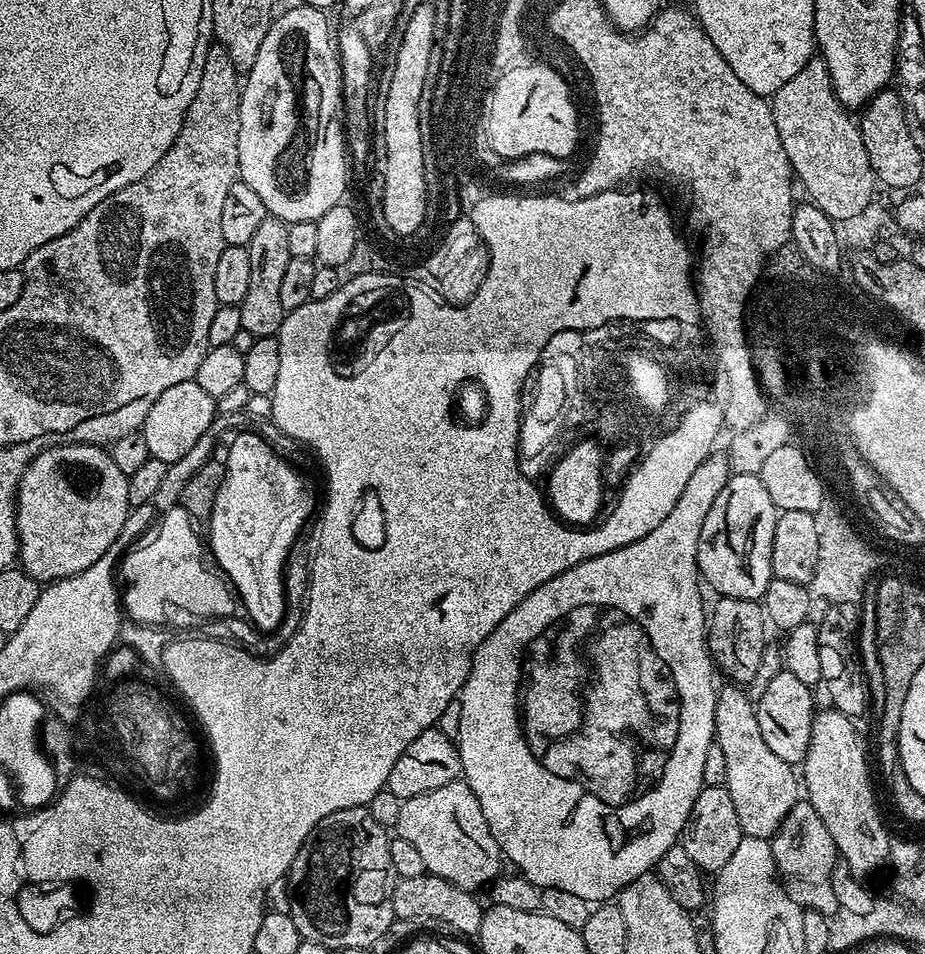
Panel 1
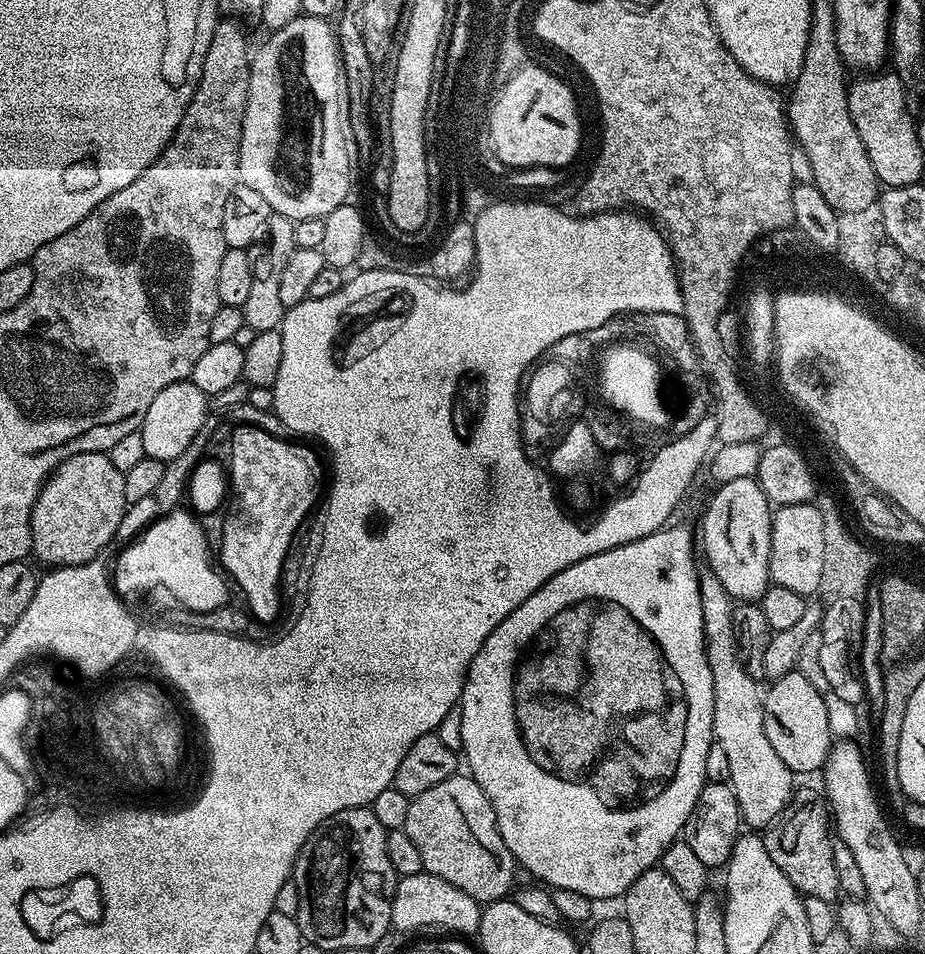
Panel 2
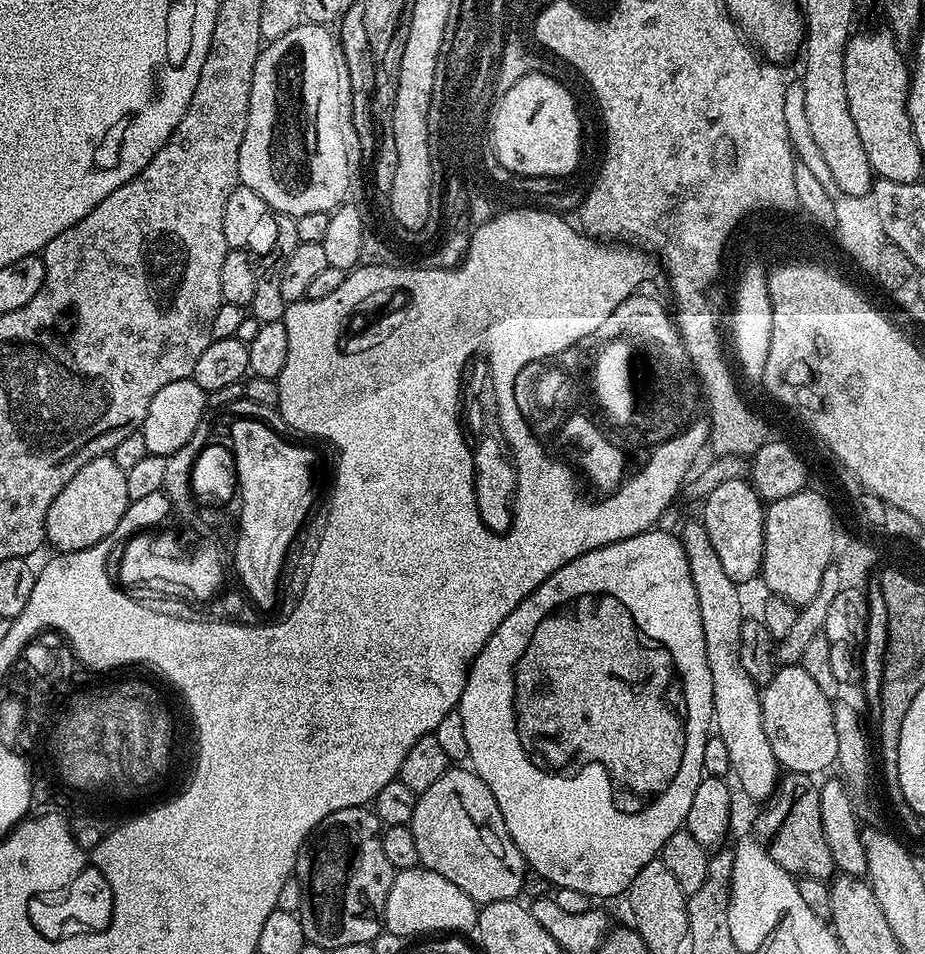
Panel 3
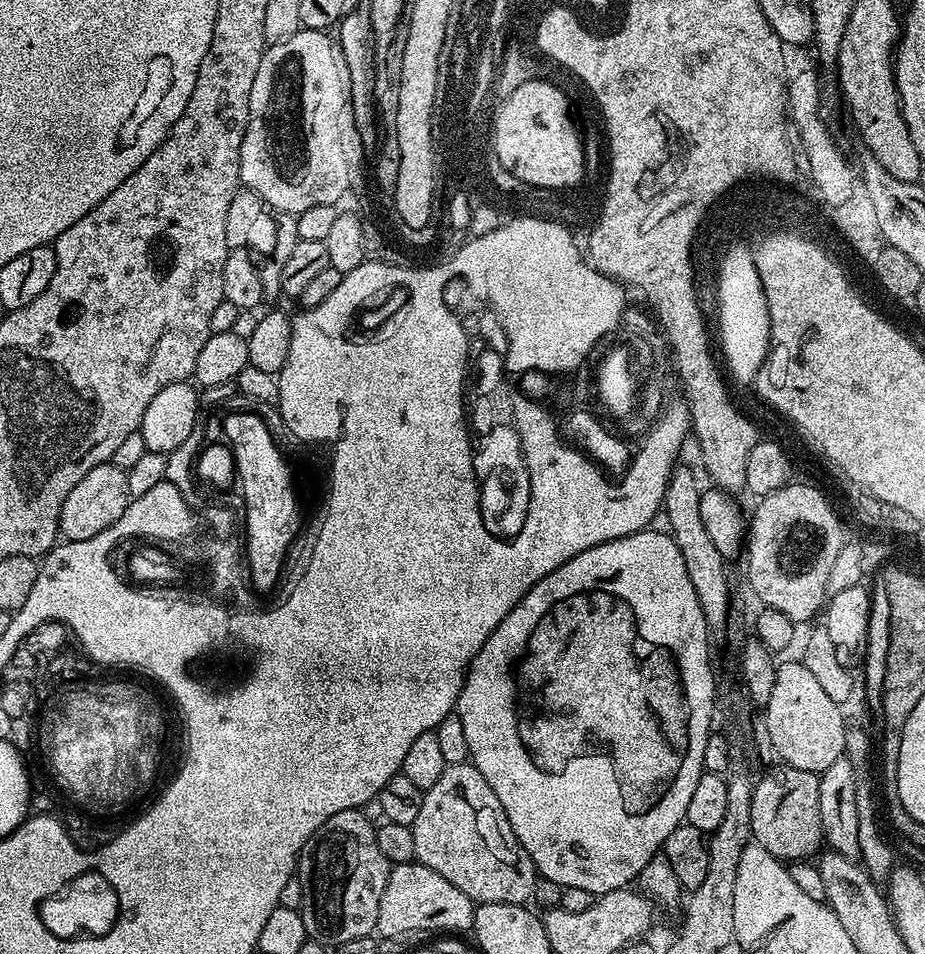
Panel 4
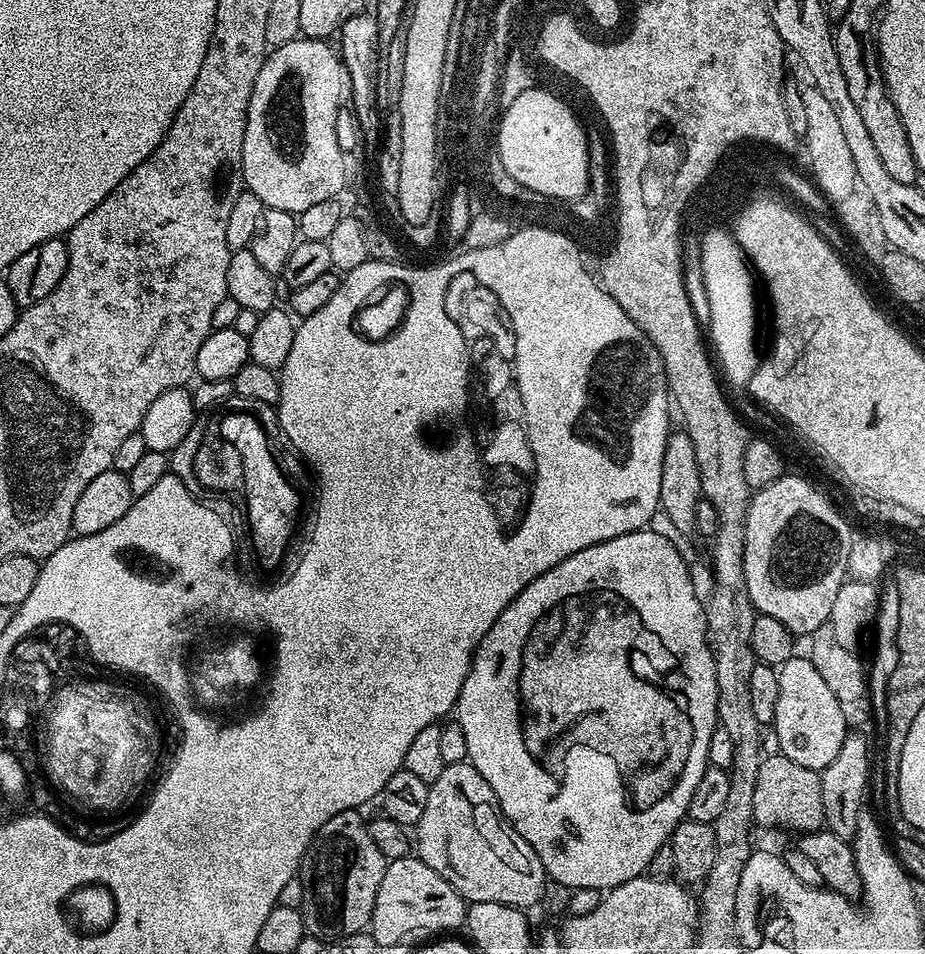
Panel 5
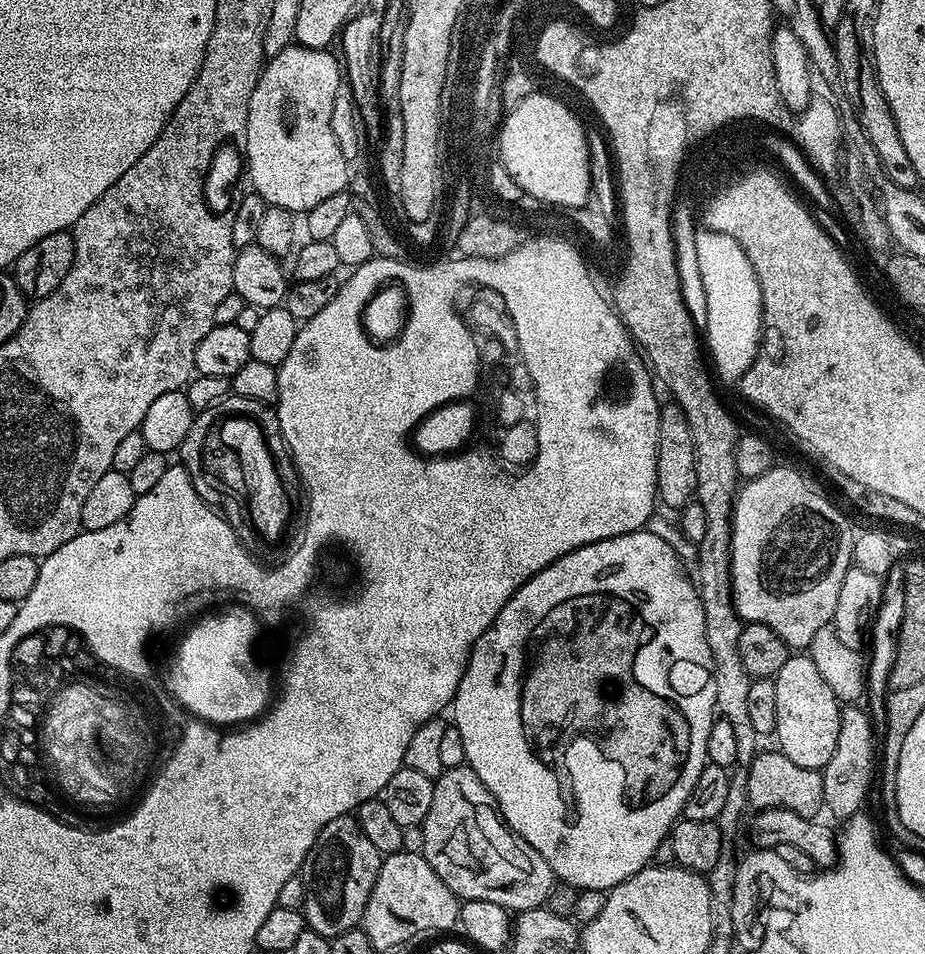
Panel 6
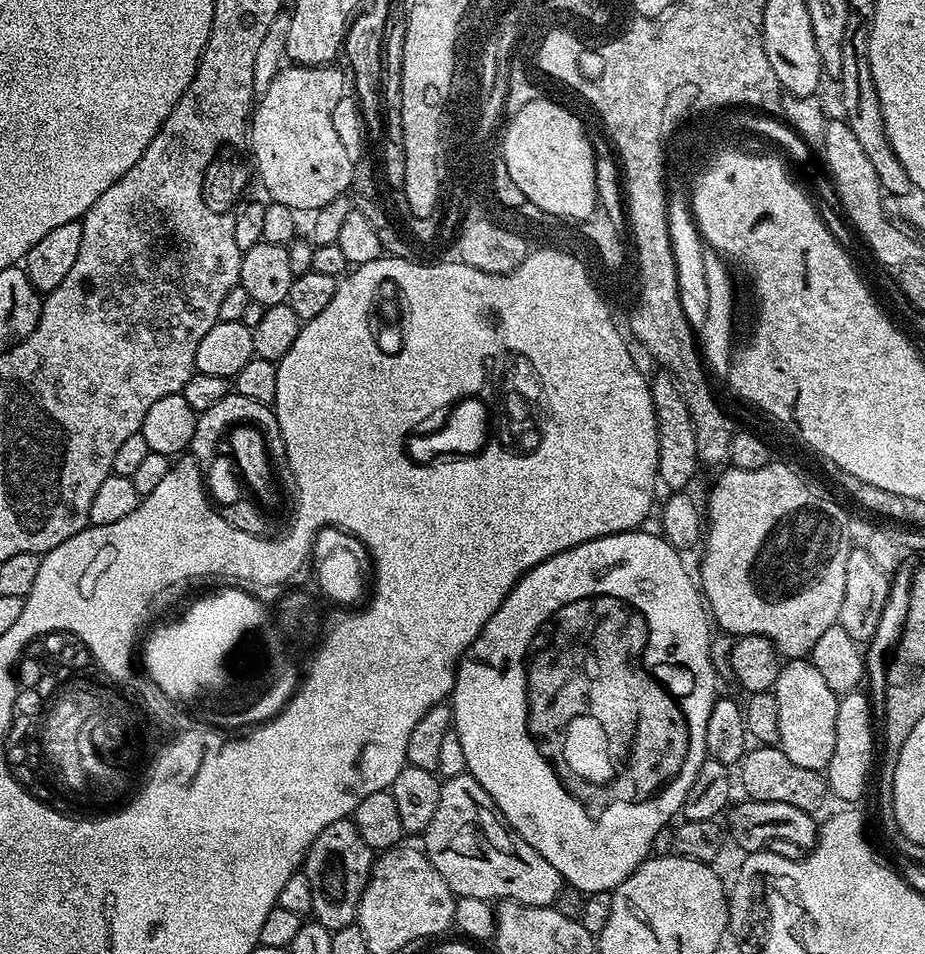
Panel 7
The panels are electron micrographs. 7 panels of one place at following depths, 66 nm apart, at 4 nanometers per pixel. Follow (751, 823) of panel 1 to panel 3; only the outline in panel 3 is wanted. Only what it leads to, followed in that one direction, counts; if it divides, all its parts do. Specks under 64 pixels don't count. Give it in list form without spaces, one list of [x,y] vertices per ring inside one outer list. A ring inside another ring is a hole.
[[[699,519],[688,520],[684,529],[678,532],[680,545],[684,547],[686,562],[690,566],[690,582],[694,582],[694,594],[698,594],[698,614],[702,614],[702,634],[706,642],[706,662],[710,666],[710,678],[712,679],[712,715],[714,717],[715,735],[726,742],[730,753],[732,772],[740,783],[740,788],[752,800],[767,801],[772,795],[782,775],[782,769],[774,758],[774,750],[770,750],[770,738],[766,738],[766,730],[762,722],[762,706],[760,705],[760,692],[758,686],[746,674],[746,666],[740,661],[740,627],[746,619],[744,604],[740,601],[740,592],[737,581],[726,574],[718,553],[714,550],[714,542],[710,542],[710,534],[704,529]]]

